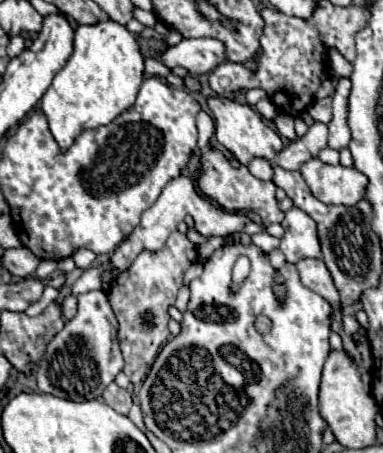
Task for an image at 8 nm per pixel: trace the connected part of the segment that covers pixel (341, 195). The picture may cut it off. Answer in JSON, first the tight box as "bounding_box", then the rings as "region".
{"bounding_box":[299,157,367,205],"region":[[[313,157],[299,167],[313,195],[327,205],[355,205],[365,195],[367,177],[357,169],[343,165],[327,165]]]}

